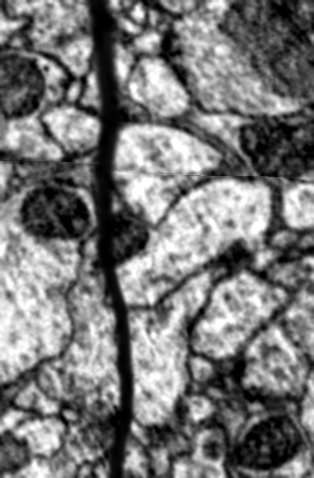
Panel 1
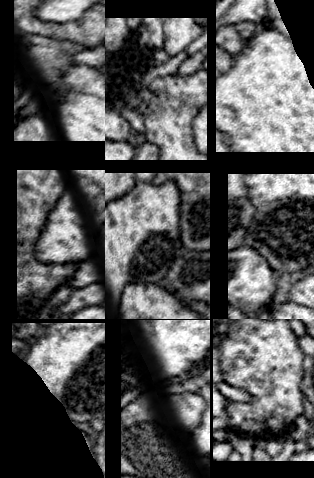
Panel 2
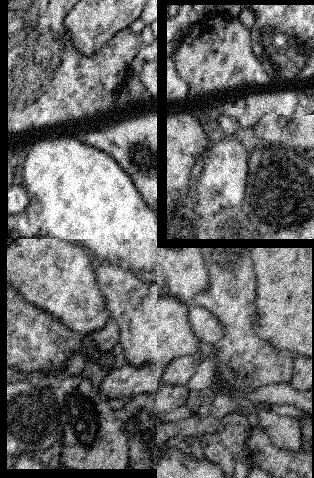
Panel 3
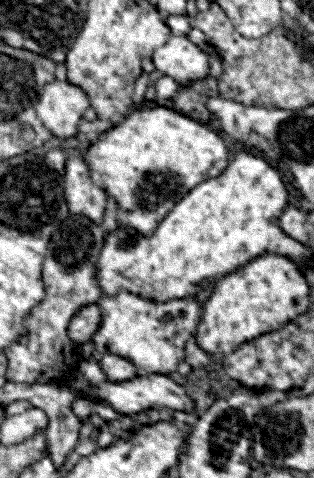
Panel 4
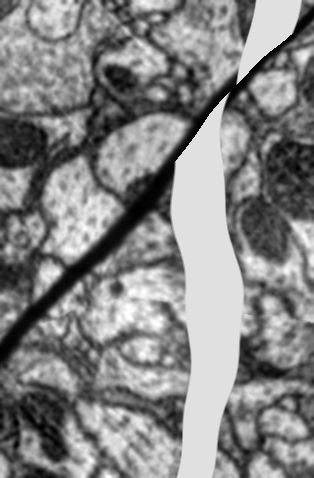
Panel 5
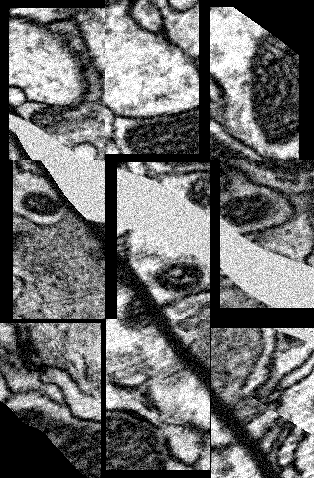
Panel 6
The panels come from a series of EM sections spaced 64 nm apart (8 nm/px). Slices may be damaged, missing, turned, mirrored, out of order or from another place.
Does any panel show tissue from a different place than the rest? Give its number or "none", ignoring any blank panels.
6

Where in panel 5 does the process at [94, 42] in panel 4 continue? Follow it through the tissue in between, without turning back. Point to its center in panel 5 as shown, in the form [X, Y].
[210, 38]

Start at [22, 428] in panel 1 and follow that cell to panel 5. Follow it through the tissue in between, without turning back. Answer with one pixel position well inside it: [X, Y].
[274, 421]

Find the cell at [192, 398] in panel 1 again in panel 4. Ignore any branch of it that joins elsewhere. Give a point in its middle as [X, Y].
[153, 392]

